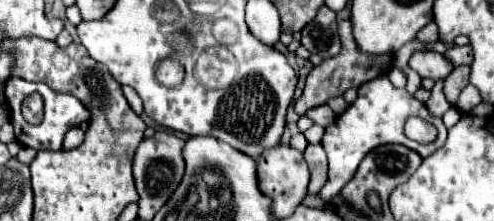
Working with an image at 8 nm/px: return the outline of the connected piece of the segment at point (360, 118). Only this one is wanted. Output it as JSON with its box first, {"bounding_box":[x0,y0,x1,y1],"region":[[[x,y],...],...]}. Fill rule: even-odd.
{"bounding_box":[319,74,447,202],"region":[[[381,74],[381,76],[361,84],[357,100],[343,114],[339,114],[333,124],[329,124],[325,128],[321,144],[323,144],[327,158],[329,158],[329,180],[321,188],[319,198],[325,202],[331,202],[333,196],[339,194],[339,190],[353,178],[353,174],[355,174],[357,166],[361,164],[361,160],[365,158],[365,154],[381,144],[403,144],[411,150],[417,150],[425,158],[425,156],[433,154],[437,148],[441,148],[445,138],[447,138],[447,128],[443,126],[443,120],[431,116],[429,110],[425,108],[425,104],[415,100],[405,88],[403,90],[395,88],[389,82],[389,78],[385,74]],[[411,116],[419,116],[425,122],[433,124],[437,128],[437,138],[429,144],[419,144],[419,142],[413,142],[411,138],[405,138],[403,126],[405,126],[407,118],[411,118]]]}

